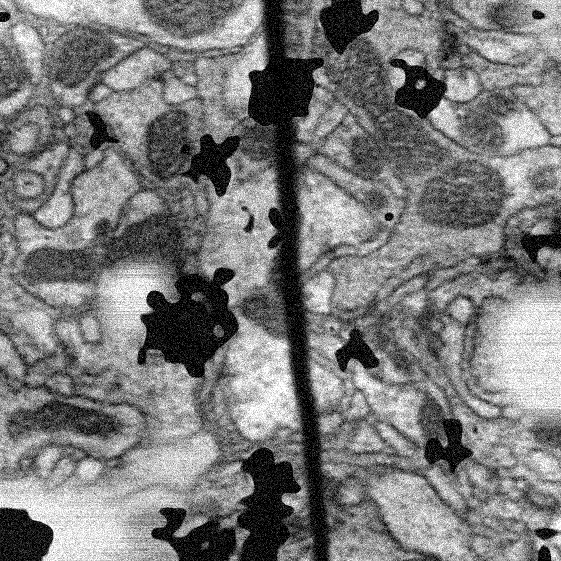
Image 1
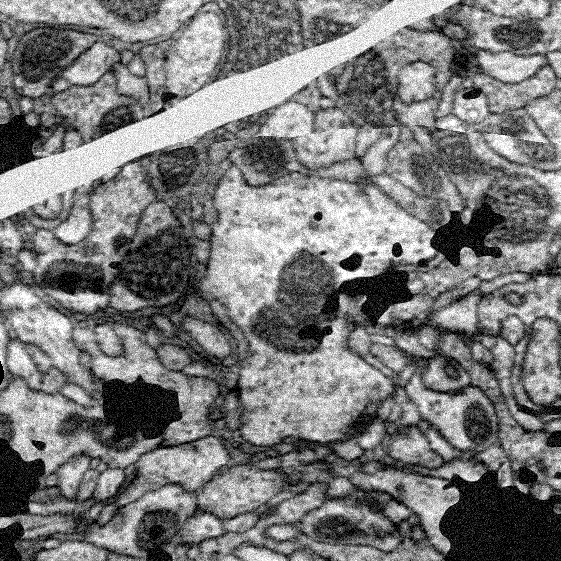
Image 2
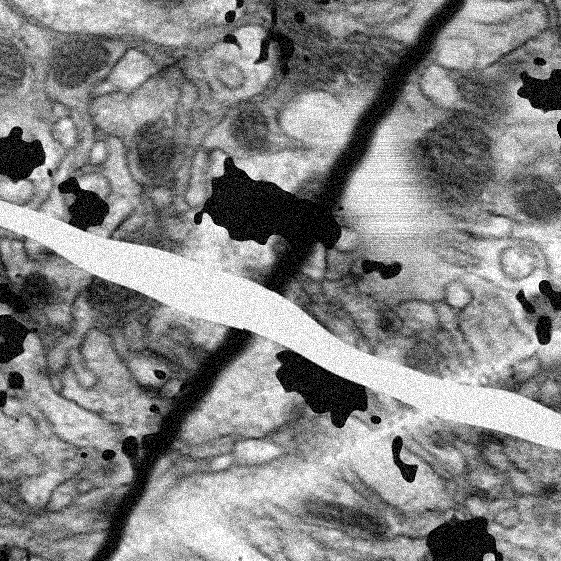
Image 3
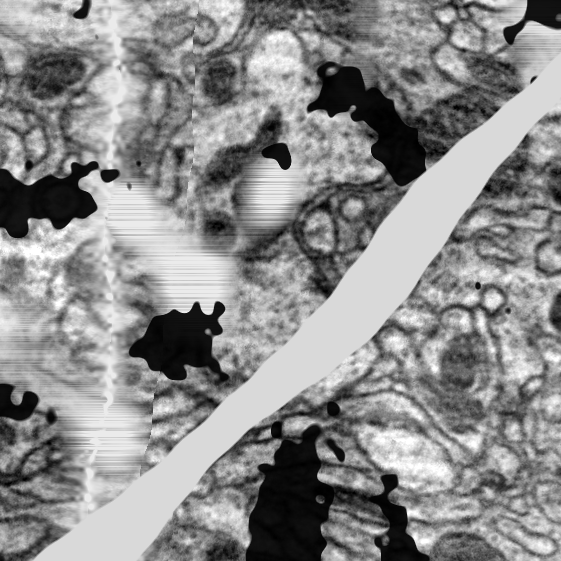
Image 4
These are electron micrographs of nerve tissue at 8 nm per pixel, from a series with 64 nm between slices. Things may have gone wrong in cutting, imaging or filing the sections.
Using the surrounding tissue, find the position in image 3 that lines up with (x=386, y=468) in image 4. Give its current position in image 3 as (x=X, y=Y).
(x=371, y=481)

